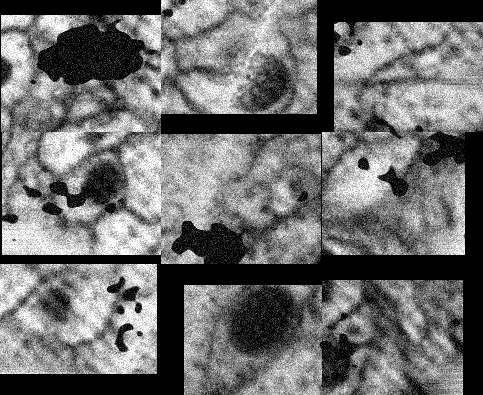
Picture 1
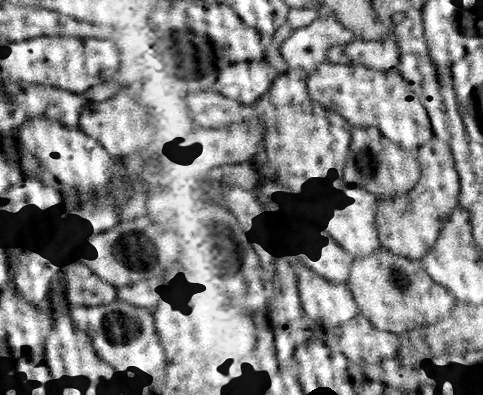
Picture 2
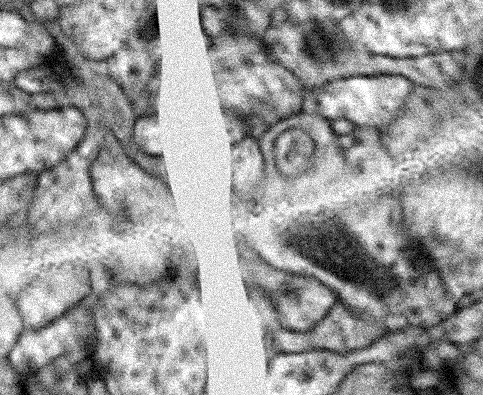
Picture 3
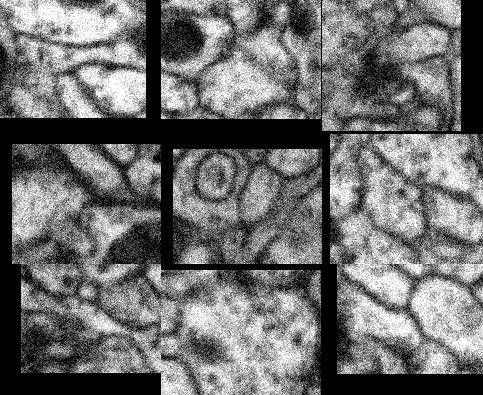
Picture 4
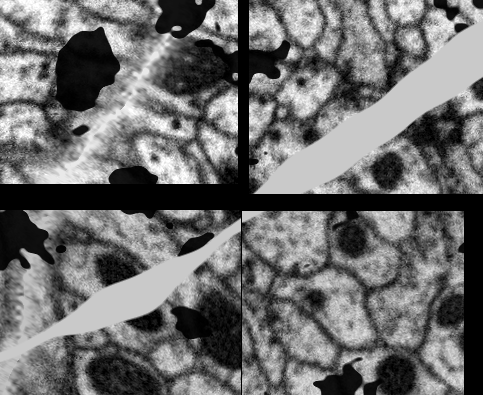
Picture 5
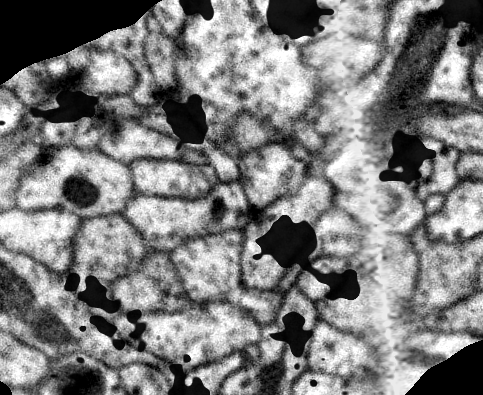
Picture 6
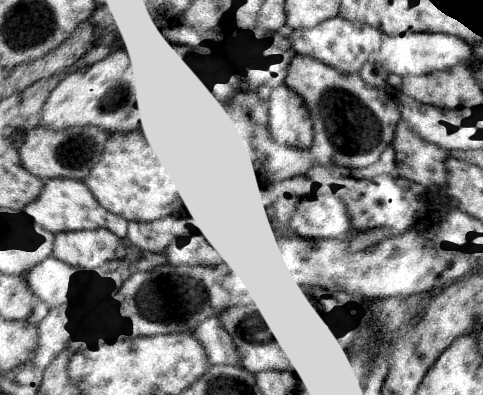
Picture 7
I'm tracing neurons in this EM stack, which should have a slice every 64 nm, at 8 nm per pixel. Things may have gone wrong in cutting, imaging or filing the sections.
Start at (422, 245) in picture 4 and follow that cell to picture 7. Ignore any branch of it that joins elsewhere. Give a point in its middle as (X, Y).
(4, 181)

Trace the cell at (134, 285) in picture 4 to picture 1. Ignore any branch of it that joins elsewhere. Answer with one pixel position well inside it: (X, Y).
(359, 328)

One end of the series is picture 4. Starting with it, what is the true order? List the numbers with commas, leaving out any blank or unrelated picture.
4, 3, 6, 2, 1, 7, 5

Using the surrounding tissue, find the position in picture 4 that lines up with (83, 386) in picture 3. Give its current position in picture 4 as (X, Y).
(346, 365)

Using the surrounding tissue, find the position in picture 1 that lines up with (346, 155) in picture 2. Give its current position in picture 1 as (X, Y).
(122, 176)

